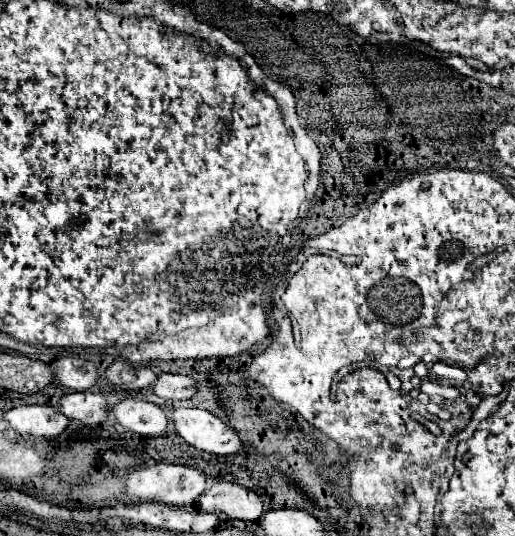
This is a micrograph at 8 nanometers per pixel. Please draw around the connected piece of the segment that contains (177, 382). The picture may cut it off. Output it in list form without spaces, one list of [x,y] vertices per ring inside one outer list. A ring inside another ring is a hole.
[[[161,373],[153,383],[153,393],[161,399],[191,399],[195,393],[195,381],[185,375]]]

